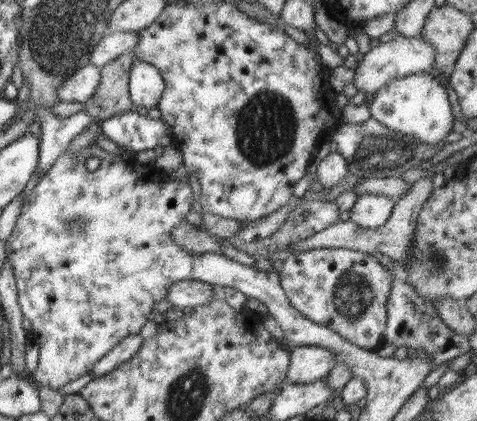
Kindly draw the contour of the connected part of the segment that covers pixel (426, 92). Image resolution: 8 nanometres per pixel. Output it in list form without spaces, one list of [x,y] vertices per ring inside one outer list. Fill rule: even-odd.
[[[429,73],[392,80],[373,94],[369,109],[371,117],[386,125],[386,128],[410,135],[430,148],[436,148],[440,142],[444,142],[454,124],[446,88],[440,84],[439,78]]]

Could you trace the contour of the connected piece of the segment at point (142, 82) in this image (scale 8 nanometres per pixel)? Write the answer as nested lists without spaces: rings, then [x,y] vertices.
[[[135,58],[129,71],[129,90],[134,107],[150,109],[160,102],[164,78],[154,66]]]

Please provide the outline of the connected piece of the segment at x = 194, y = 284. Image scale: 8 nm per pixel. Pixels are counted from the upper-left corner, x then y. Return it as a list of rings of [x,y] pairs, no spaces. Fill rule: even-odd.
[[[178,280],[178,283],[172,283],[168,287],[165,299],[174,307],[187,311],[208,304],[216,296],[210,284],[196,280]]]

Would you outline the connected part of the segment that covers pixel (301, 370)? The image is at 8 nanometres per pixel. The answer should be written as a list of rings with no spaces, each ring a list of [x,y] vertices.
[[[295,346],[289,353],[287,380],[290,383],[311,383],[327,376],[336,366],[336,355],[330,349]]]

